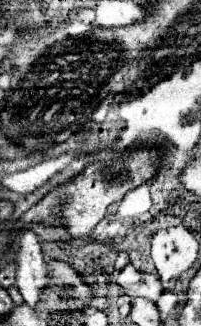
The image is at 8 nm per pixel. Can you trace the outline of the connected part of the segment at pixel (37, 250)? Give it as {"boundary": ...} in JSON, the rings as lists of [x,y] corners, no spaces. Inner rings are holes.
{"boundary":[[[22,230],[20,248],[16,252],[16,286],[30,306],[40,300],[42,288],[50,284],[40,240],[32,230]]]}

